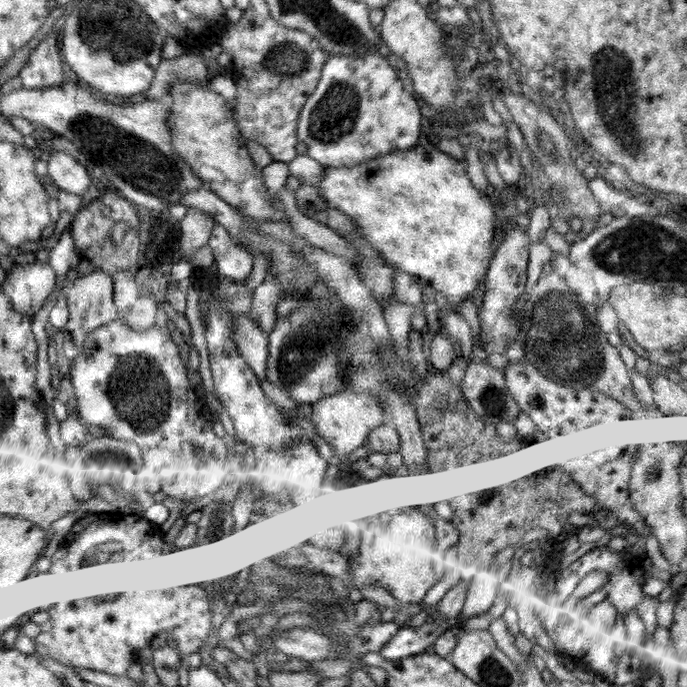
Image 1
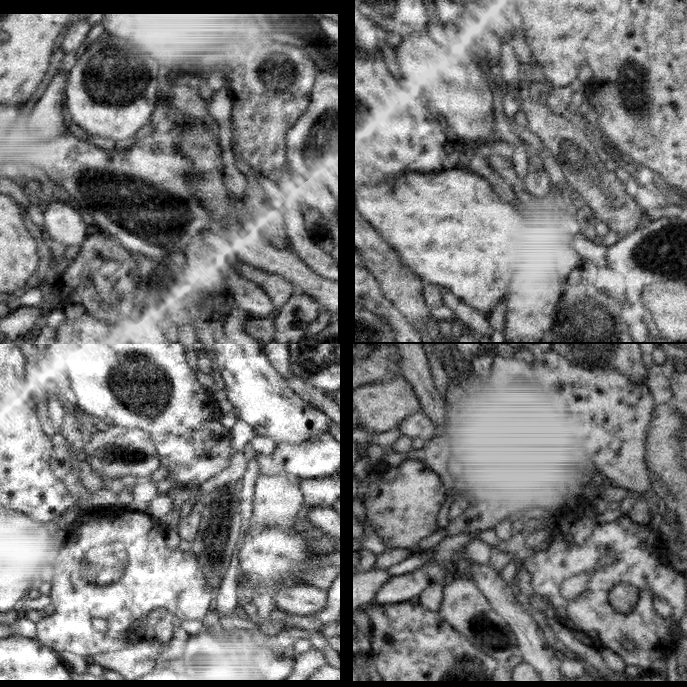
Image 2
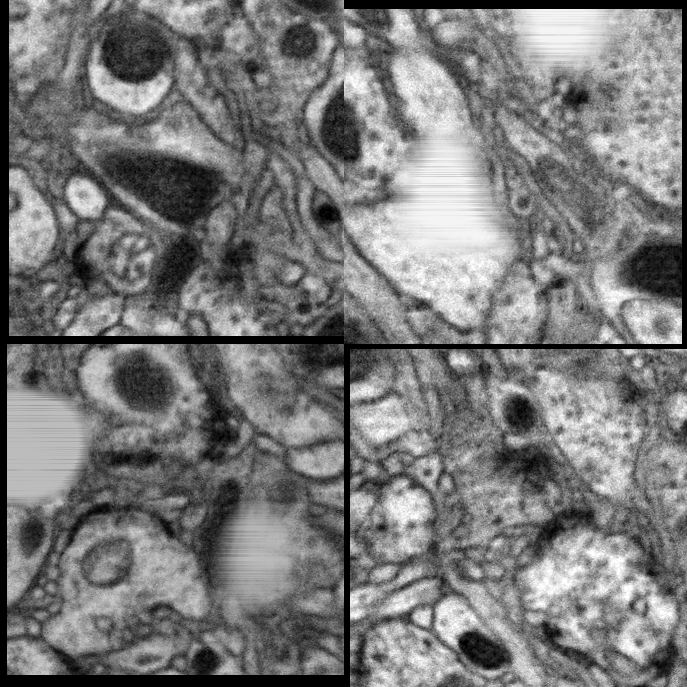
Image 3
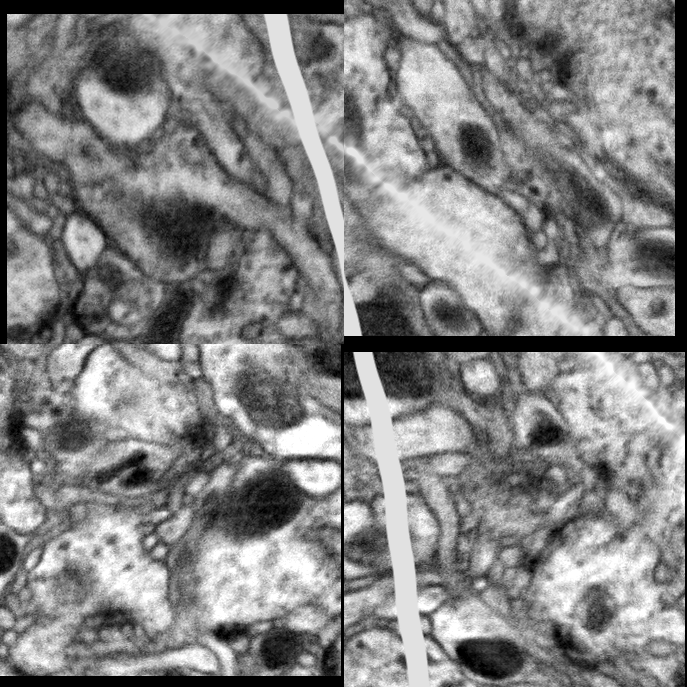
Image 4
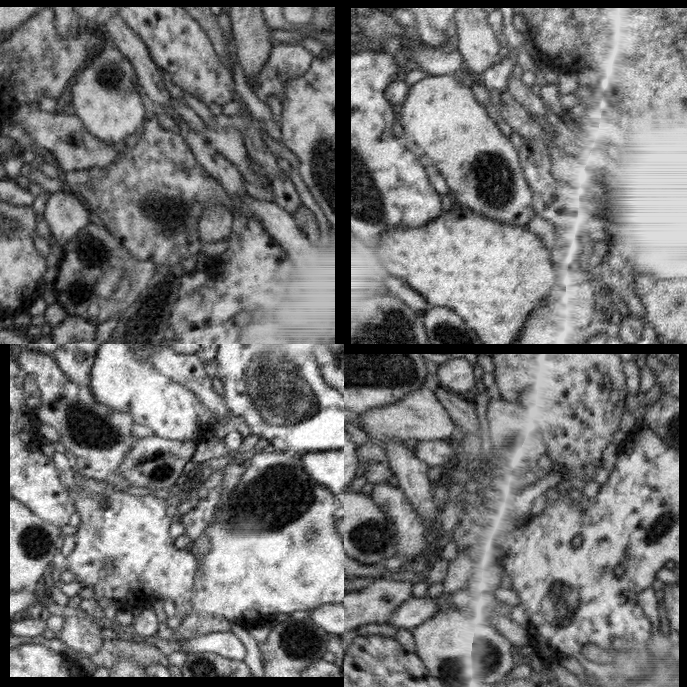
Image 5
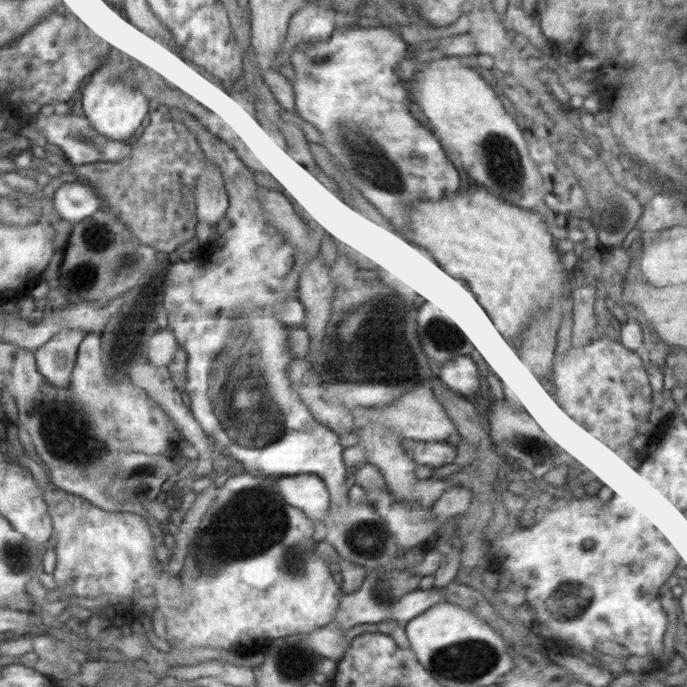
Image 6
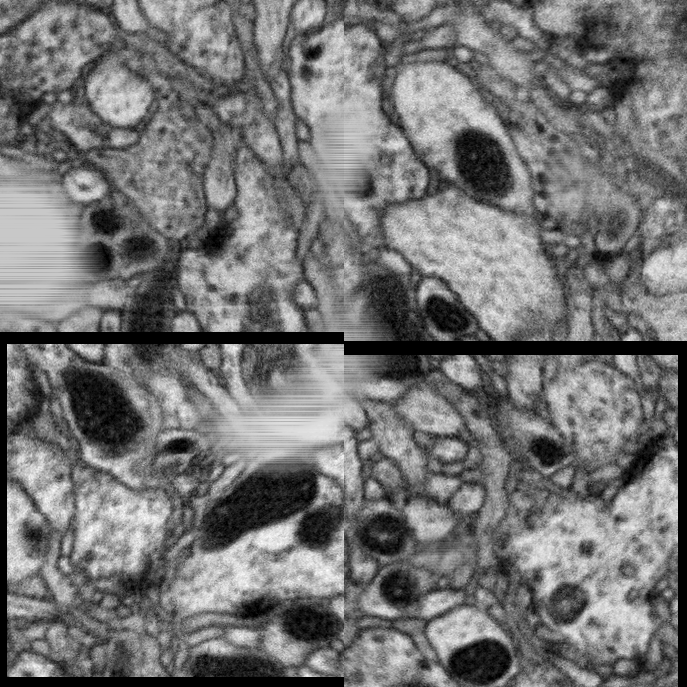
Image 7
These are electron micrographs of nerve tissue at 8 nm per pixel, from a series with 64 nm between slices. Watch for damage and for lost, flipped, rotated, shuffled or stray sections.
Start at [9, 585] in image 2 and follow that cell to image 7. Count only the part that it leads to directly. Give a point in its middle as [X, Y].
[14, 539]

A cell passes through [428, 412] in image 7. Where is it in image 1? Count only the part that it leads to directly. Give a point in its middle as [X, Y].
[345, 422]

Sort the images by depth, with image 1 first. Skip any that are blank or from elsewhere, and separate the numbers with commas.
1, 2, 3, 4, 5, 6, 7

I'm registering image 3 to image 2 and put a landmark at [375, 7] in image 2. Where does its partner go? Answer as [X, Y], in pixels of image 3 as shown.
[364, 14]

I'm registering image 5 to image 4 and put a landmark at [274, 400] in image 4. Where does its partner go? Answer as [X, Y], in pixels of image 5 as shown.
[287, 397]

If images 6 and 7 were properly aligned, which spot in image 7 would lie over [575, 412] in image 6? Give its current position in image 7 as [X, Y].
[566, 429]

